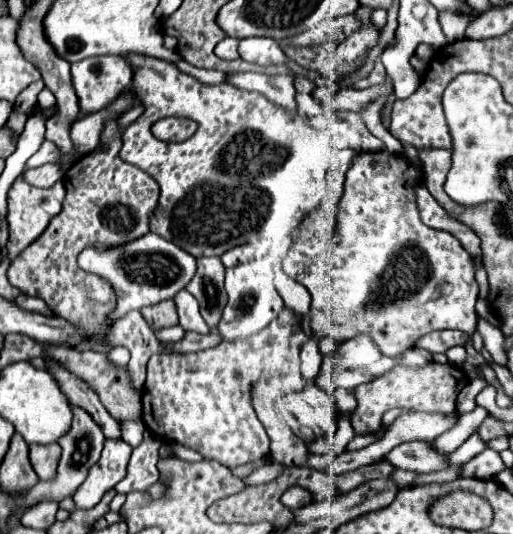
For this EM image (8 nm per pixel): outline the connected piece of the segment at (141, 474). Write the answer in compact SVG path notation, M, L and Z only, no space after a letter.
M149 430L145 432L145 440L133 450L127 476L115 486L119 494L129 494L133 490L147 490L151 484L159 480L159 470L157 470L157 460L159 460L159 448L161 440L153 436Z

